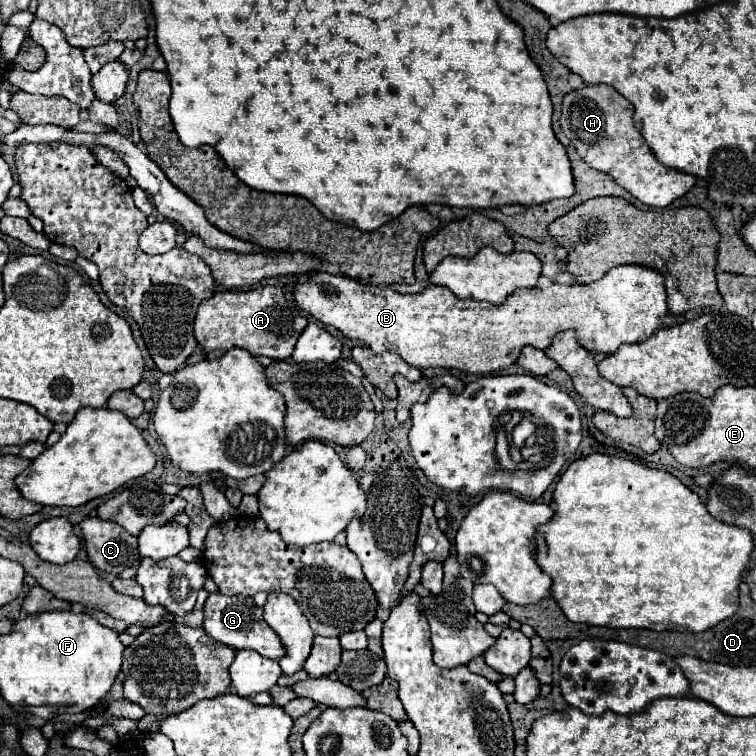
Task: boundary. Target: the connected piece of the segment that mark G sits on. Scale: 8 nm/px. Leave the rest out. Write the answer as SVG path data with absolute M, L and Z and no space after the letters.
M218 591L210 593L204 603L204 629L214 641L224 643L232 649L250 649L274 661L286 655L286 649L282 649L282 641L278 641L278 635L266 625L262 617L262 607L258 607L252 597L226 597Z

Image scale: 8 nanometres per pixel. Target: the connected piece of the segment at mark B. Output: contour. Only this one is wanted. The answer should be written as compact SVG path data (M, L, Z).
M622 265L612 267L602 279L588 285L560 285L552 283L546 289L516 289L502 305L490 305L488 301L460 299L450 289L428 285L420 293L402 295L388 285L362 285L356 279L348 279L344 275L330 275L326 271L314 271L306 275L306 281L292 287L296 305L312 315L322 325L336 327L348 339L364 341L374 353L398 353L412 367L428 369L428 367L444 367L444 369L460 369L474 375L490 375L512 365L520 351L526 345L546 349L552 337L560 331L572 329L576 333L576 341L584 345L584 349L594 353L614 353L624 343L638 343L648 339L660 329L662 317L668 315L666 305L666 289L664 277L654 269L646 269L640 265Z

